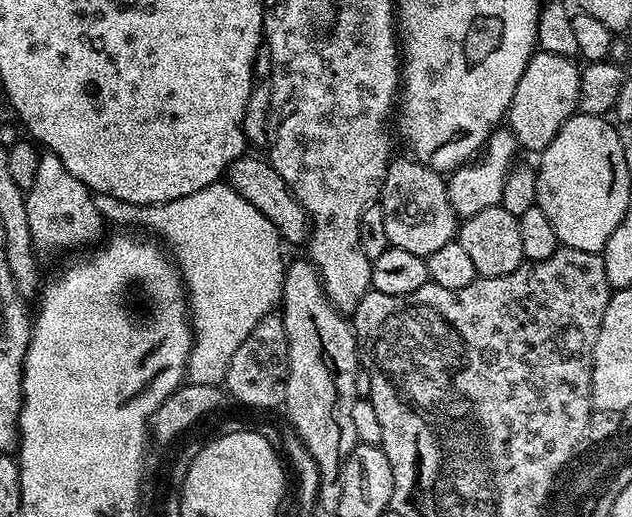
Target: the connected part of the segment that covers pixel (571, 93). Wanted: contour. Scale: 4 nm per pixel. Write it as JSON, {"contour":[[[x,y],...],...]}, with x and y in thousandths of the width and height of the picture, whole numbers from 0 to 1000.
{"contour":[[[847,97],[845,108],[835,118],[823,161],[816,164],[816,180],[810,180],[804,217],[804,250],[816,265],[821,286],[828,294],[858,290],[886,257],[892,234],[899,234],[915,215],[918,188],[916,124],[908,114],[886,110],[880,103]]]}

